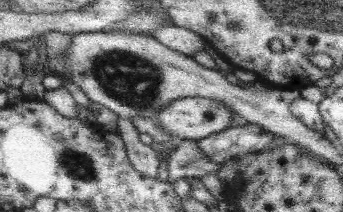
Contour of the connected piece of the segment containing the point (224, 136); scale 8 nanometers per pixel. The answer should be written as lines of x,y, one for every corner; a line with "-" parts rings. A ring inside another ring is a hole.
249,123
246,126
232,126
196,141
208,159
221,165
244,153
263,151
278,137
276,134
263,130
261,126

